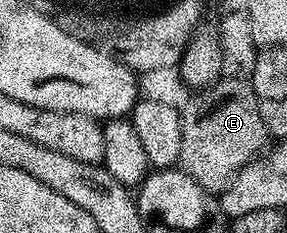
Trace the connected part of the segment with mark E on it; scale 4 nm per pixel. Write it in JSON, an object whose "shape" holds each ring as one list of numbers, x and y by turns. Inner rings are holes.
{"shape":[[220,77,211,86,192,94,195,96,181,111,181,157,178,166,209,193,222,191,246,163,266,148,263,146,269,140,269,132,250,82,246,78,227,78]]}

